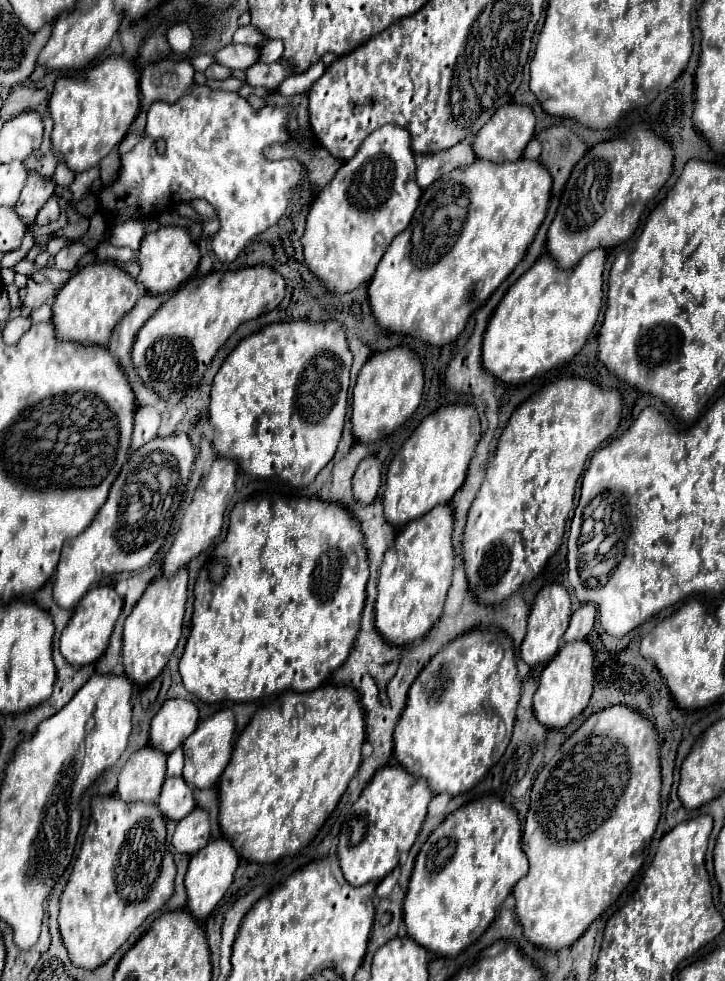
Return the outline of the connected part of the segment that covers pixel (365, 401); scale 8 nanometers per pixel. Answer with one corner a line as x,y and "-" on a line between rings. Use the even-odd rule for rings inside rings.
391,347
387,351
373,353
361,367
353,389
351,423
357,441
373,443
391,435
401,423
405,423
421,403
423,383
421,359
409,347

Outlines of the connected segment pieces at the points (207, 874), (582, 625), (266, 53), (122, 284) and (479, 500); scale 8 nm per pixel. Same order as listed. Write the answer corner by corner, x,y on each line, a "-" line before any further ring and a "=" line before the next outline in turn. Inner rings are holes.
225,837
209,841
197,855
191,857
189,869
185,875
185,887
187,887
187,911
195,919
203,921
205,917
209,917
209,913
225,895
225,891
231,887
237,865
239,865
239,853
231,845
231,841
227,841
=
591,603
581,605
573,615
571,615
571,623
569,629
563,635
563,641
577,641
577,639
585,639
587,633
591,631
595,623
595,607
=
265,41
261,45
261,61
273,63
283,55
283,41
=
93,261
85,265
81,271
73,273
73,277
55,295
53,325
57,329
57,337
85,345
107,345
113,327
123,319
127,311
133,309
139,295
141,293
131,275
115,261
=
563,377
543,387
511,415
493,461
487,467
485,481
469,509
463,533
463,557
469,587
481,603
501,603
525,581
531,581
559,549
565,533
565,521
573,509
577,481
585,469
587,457
613,437
621,421
623,401
619,391
599,387
585,377

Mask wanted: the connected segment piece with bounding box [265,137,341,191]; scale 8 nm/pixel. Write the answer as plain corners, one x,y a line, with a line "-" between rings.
291,139
289,145
273,145
265,151
265,157
269,159
285,159
293,157
301,161
307,167
309,181
315,191
323,189
327,181
333,179
337,169
341,167
341,161
331,157
325,149
317,149
317,145
311,139

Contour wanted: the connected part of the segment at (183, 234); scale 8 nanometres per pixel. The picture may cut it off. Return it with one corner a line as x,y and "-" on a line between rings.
159,227
157,231
147,233
141,241
141,249
139,249
141,273
137,281
153,295
175,291
189,277
193,277
193,273
197,271
199,259
201,259
201,253
193,243
191,235
183,227

